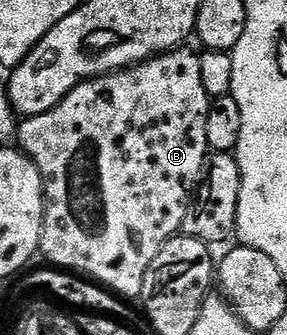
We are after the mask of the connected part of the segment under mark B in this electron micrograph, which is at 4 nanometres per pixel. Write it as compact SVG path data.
M188 47L172 49L169 53L159 53L141 65L131 65L128 69L119 69L116 73L107 73L104 77L91 77L83 81L58 107L46 111L42 115L25 117L18 125L18 142L22 152L32 159L38 167L38 171L44 180L44 219L42 223L42 235L40 236L40 248L38 250L41 258L54 252L52 246L52 221L64 221L64 229L68 234L64 237L64 245L68 248L67 260L73 261L77 267L92 269L96 277L124 289L124 299L139 298L142 291L142 283L146 279L146 271L150 263L158 259L158 251L171 237L177 236L184 228L188 203L192 200L192 194L200 180L200 172L204 166L204 160L210 152L206 143L206 115L210 98L206 86L202 84L202 67L199 56L191 53Z

